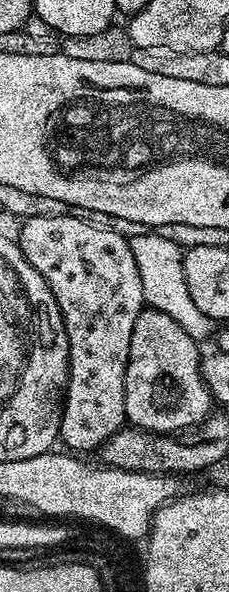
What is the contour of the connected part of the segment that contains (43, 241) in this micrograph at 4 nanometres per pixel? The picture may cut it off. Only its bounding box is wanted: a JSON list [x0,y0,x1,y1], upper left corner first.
[17,215,145,455]

